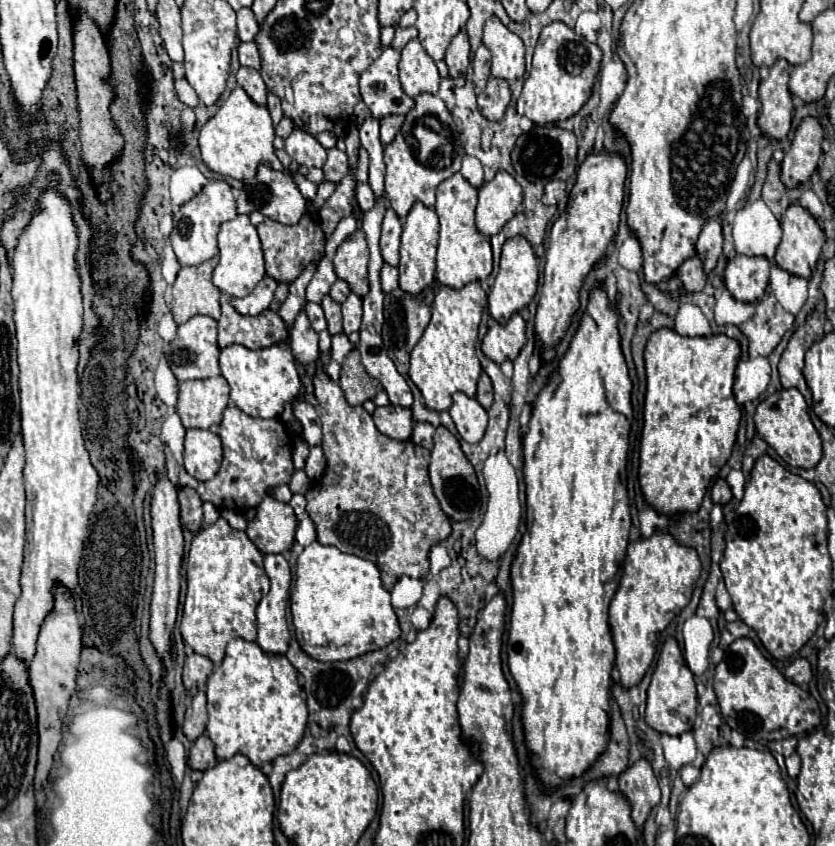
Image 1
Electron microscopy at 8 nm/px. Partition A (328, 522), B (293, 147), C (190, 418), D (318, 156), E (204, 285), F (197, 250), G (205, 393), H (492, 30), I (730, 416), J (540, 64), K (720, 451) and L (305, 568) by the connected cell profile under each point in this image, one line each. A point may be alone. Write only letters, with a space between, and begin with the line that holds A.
A
B D
C G
E
F
H
I K
J
L

